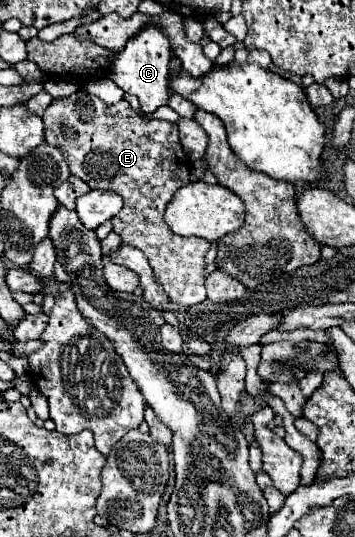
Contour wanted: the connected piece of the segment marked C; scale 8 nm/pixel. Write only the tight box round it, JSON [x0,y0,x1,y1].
[109,27,171,115]

